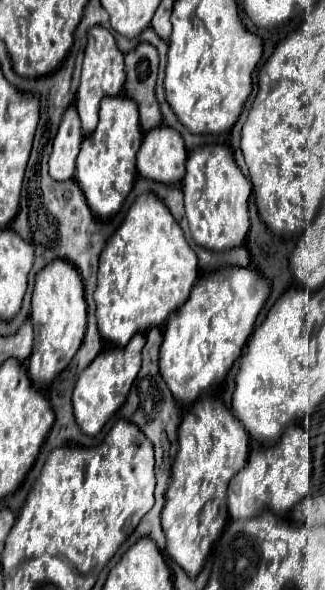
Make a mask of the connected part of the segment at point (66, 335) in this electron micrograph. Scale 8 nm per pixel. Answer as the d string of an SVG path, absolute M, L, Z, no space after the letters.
M55 259L45 271L37 273L31 299L31 321L39 333L35 333L35 347L29 357L27 373L35 385L49 385L79 349L87 327L85 287L77 269L65 263L65 259Z

